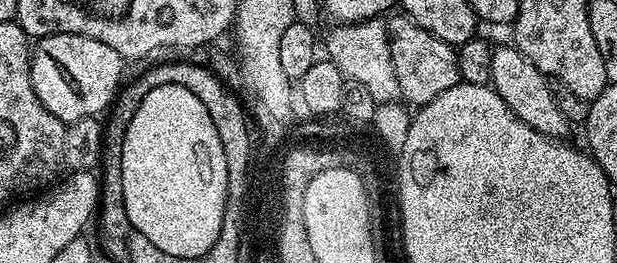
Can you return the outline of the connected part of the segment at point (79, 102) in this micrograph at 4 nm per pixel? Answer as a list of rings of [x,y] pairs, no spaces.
[[[52,34],[41,37],[30,53],[30,77],[36,96],[40,98],[43,106],[52,114],[56,114],[56,118],[60,118],[65,125],[80,118],[101,117],[113,105],[114,97],[124,83],[122,71],[126,67],[127,61],[120,54],[116,54],[112,46],[104,46],[104,42],[80,34]]]

